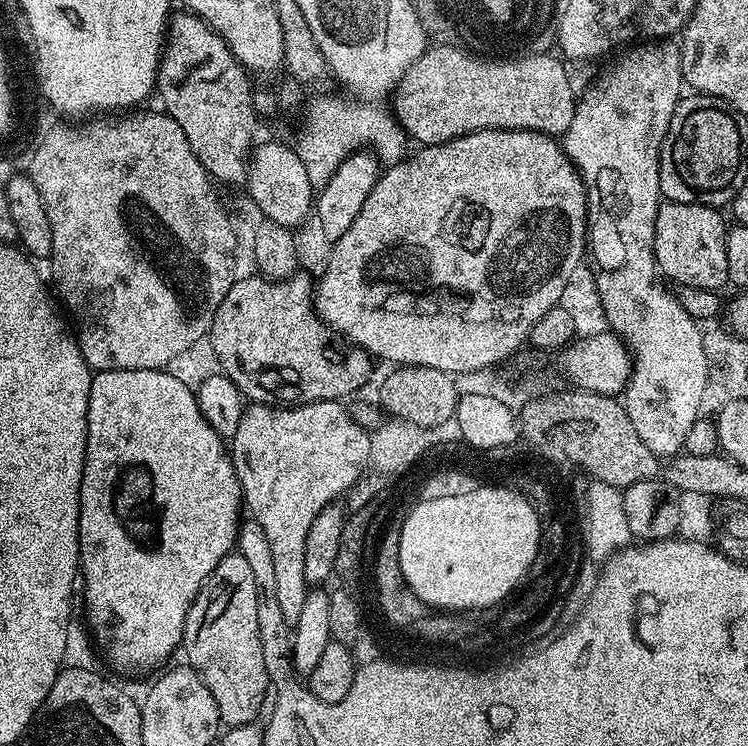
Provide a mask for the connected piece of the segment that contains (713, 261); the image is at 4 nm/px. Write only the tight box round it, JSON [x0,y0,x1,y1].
[652,203,729,290]

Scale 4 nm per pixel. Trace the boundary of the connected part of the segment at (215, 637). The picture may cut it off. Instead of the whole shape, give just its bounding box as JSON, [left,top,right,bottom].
[182,554,268,728]

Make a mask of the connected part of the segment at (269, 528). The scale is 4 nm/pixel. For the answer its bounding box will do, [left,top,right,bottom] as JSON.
[230,400,372,622]

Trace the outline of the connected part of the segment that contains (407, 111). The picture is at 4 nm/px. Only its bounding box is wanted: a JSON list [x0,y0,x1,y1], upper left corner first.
[390,44,576,146]

